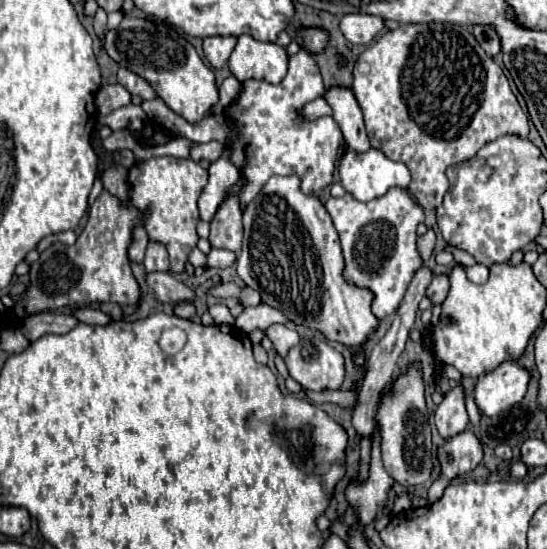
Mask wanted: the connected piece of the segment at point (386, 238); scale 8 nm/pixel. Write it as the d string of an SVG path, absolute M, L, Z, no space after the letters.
M390 188L384 196L370 202L360 202L352 194L330 198L326 202L326 210L340 234L342 254L346 260L344 276L348 276L356 286L370 288L376 296L372 312L378 318L386 318L400 306L412 276L422 266L416 252L416 226L424 222L420 204L404 188Z

